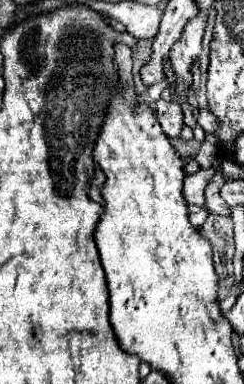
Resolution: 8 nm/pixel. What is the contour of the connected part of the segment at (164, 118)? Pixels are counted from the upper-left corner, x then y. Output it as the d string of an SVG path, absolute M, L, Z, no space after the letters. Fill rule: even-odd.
M158 99L156 101L156 117L158 117L158 121L168 137L180 135L180 131L184 127L184 117L182 117L182 109L178 103Z

